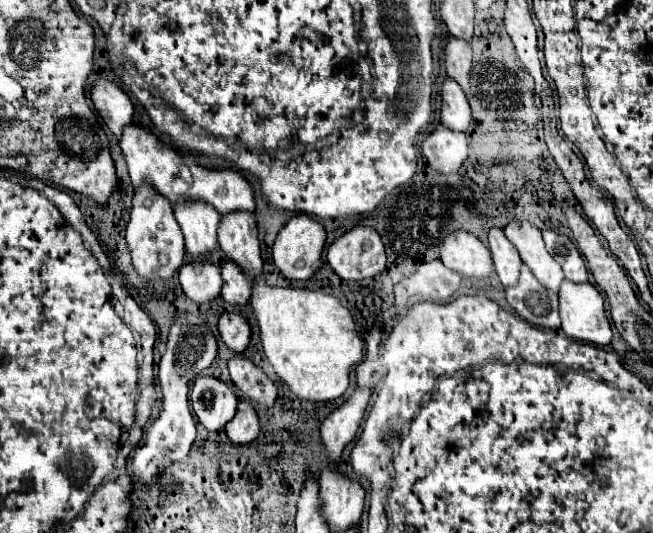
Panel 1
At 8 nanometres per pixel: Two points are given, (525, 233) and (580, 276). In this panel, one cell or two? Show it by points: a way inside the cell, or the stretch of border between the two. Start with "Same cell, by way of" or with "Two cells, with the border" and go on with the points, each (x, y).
Two cells, with the border (542, 231), (542, 237), (547, 250), (563, 269), (566, 279)

